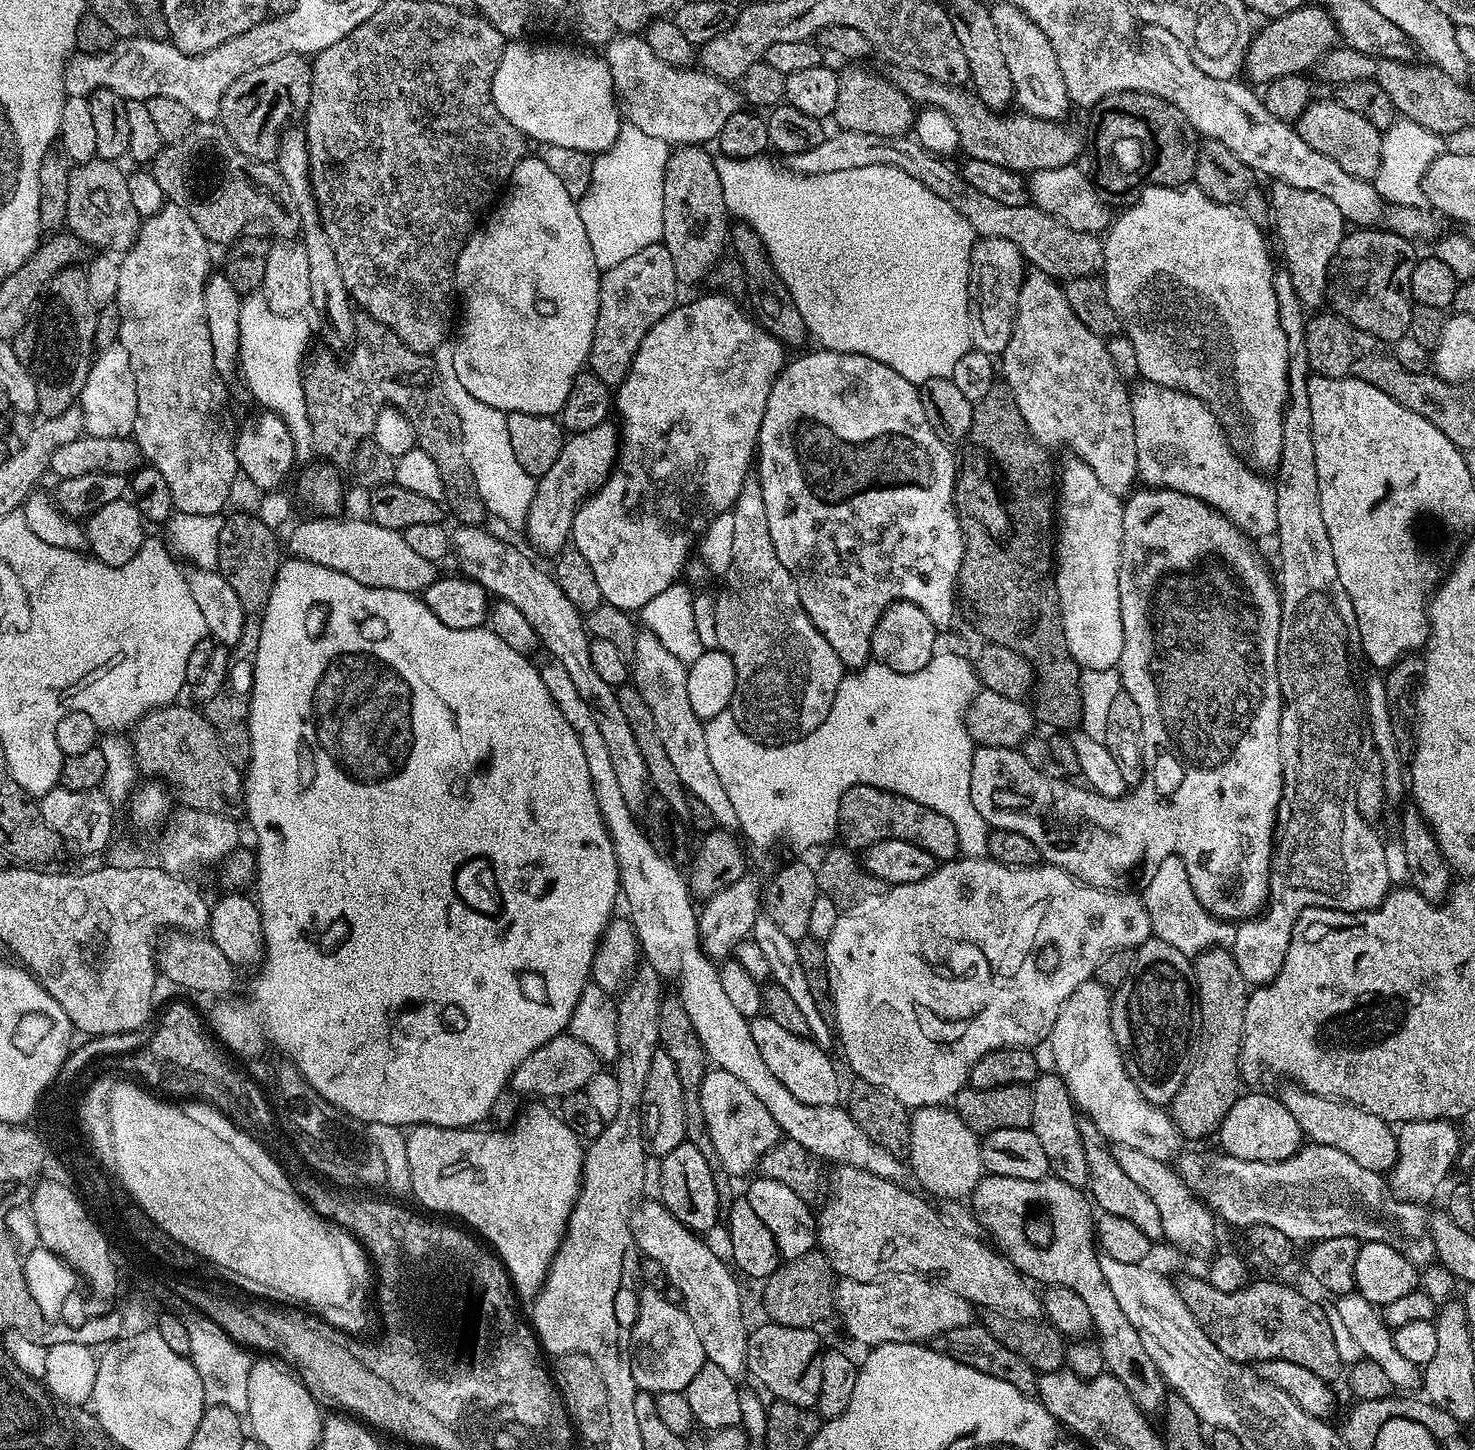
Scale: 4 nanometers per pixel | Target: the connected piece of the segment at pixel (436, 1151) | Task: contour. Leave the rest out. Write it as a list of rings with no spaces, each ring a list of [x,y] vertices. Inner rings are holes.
[[[547,1103],[529,1104],[532,1105],[517,1118],[516,1125],[509,1132],[415,1125],[407,1133],[406,1154],[410,1154],[411,1195],[417,1196],[429,1208],[429,1213],[445,1212],[448,1216],[457,1216],[469,1224],[467,1227],[473,1233],[481,1232],[504,1265],[511,1287],[532,1298],[544,1285],[548,1269],[552,1267],[552,1258],[568,1228],[568,1219],[579,1196],[586,1148],[574,1130],[570,1130],[553,1109],[551,1112],[544,1105]]]

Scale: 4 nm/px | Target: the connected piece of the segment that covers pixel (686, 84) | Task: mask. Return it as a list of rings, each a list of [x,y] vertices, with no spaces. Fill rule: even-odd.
[[[621,34],[608,41],[606,45],[606,59],[608,69],[612,75],[612,89],[616,92],[619,107],[622,109],[622,116],[625,121],[638,130],[643,130],[645,134],[650,134],[650,138],[662,138],[669,146],[679,146],[682,144],[703,145],[704,140],[715,141],[720,135],[722,126],[726,126],[726,118],[737,111],[737,93],[731,92],[729,85],[716,76],[709,76],[703,70],[681,70],[662,62],[654,50],[640,34]]]

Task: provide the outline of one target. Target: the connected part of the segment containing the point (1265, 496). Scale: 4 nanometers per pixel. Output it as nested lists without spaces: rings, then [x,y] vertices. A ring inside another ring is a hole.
[[[1146,379],[1136,386],[1130,395],[1139,479],[1149,488],[1169,488],[1206,502],[1249,537],[1275,537],[1278,526],[1275,487],[1233,452],[1211,410],[1190,394]]]

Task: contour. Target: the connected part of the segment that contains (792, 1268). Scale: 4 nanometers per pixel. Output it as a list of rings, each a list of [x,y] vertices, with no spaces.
[[[813,1250],[802,1254],[802,1258],[794,1258],[781,1263],[780,1267],[763,1281],[764,1312],[769,1321],[782,1326],[795,1328],[812,1328],[820,1326],[824,1319],[834,1312],[837,1277],[824,1253]]]

